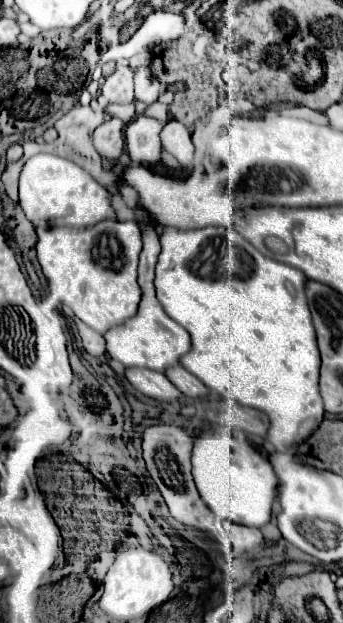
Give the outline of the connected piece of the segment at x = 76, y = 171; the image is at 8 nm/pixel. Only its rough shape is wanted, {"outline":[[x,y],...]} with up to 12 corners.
{"outline":[[56,154],[32,156],[20,206],[38,228],[116,220],[112,192]]}

